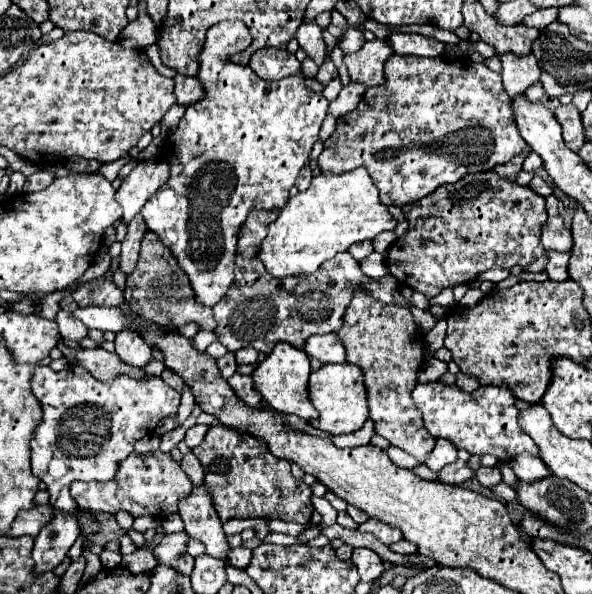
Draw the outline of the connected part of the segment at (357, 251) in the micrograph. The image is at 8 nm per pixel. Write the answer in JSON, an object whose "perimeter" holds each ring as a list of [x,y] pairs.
{"perimeter":[[[366,240],[366,242],[358,242],[358,244],[354,244],[354,248],[350,248],[350,254],[360,262],[366,254],[372,254],[374,250],[372,250],[372,242],[370,240]]]}

